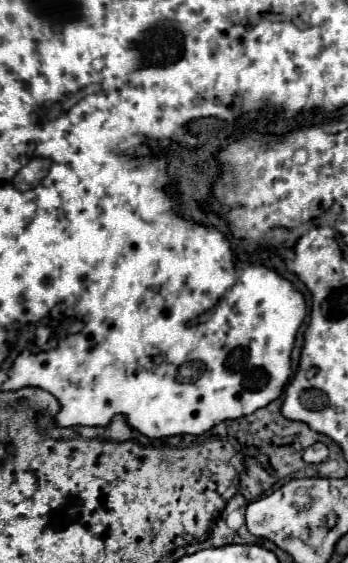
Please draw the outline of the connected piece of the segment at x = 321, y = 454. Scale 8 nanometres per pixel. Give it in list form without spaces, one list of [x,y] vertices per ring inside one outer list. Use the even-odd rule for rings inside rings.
[[[315,443],[315,445],[311,445],[311,447],[307,447],[305,449],[305,453],[303,453],[303,461],[305,463],[309,463],[309,465],[313,465],[313,463],[321,463],[321,461],[325,461],[327,459],[327,447],[323,445],[323,443]]]

